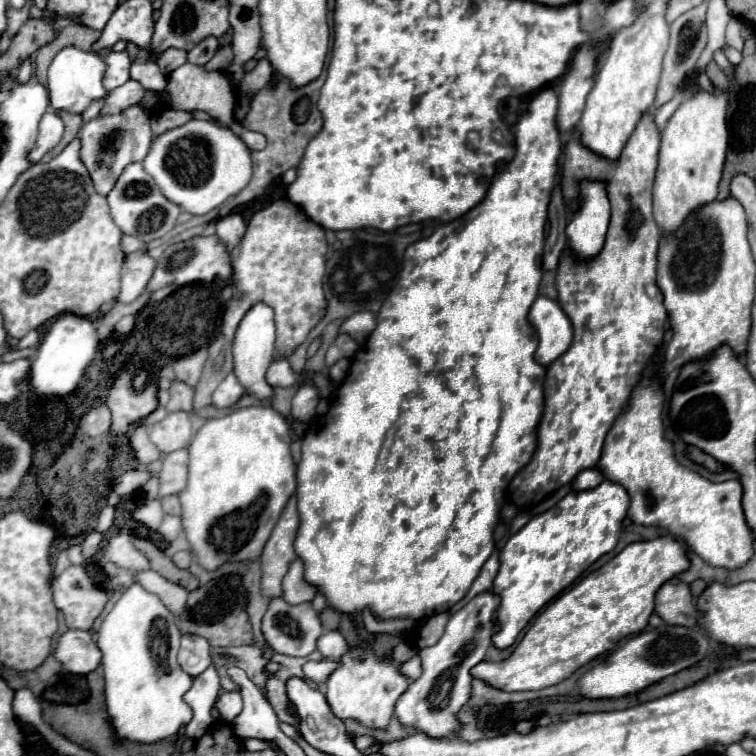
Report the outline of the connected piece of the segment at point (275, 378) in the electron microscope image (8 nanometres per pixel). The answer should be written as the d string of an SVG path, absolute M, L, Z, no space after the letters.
M276 359L266 371L266 383L272 387L290 387L302 381L302 375L294 373L286 359Z

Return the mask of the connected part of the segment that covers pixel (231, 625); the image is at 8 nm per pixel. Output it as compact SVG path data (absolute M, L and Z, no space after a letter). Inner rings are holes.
M224 575L220 579L212 579L204 583L202 587L190 591L188 599L188 613L180 615L176 619L176 625L182 633L202 635L208 639L210 647L238 647L238 645L254 645L254 633L252 623L246 613L248 605L248 591L242 585L240 575ZM200 605L202 605L202 617L200 617Z

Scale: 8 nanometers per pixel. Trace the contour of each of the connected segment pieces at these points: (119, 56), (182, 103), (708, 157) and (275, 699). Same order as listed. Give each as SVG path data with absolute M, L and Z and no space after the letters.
M110 51L106 57L104 57L108 69L106 69L106 75L104 75L104 87L106 91L110 93L112 89L124 85L128 79L130 79L130 57L126 51L122 53L114 53Z
M184 63L180 67L176 67L172 73L168 73L166 77L168 85L168 95L170 95L170 109L180 109L180 111L204 111L208 115L212 115L214 119L218 119L222 125L228 125L240 139L244 139L244 143L250 149L262 149L266 145L266 139L260 133L248 131L244 129L240 123L234 121L234 105L236 105L236 87L230 81L230 77L222 71L206 71L202 65L194 65L194 63Z
M698 89L674 111L662 131L660 161L654 181L654 219L662 231L676 231L688 217L688 211L716 199L728 149L726 107L728 99L724 93Z
M264 669L264 677L266 677L266 695L268 695L268 701L272 703L278 719L294 725L296 721L294 721L292 715L288 715L288 711L286 711L286 707L288 707L290 701L288 701L288 695L286 695L286 691L284 691L284 683L282 683L276 675L268 673L266 669Z

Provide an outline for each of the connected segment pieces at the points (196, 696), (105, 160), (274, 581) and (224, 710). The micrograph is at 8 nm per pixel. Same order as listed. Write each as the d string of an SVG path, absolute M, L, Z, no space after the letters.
M210 665L204 673L194 677L194 683L190 691L184 695L184 701L192 707L192 719L186 725L186 737L192 741L198 741L204 731L214 723L210 717L210 709L216 701L216 695L220 693L220 677L216 669Z
M134 105L120 115L106 115L106 117L96 117L90 123L82 125L80 129L80 141L82 141L82 151L80 157L84 159L84 165L88 167L94 187L100 195L108 195L112 189L112 183L120 177L124 167L134 161L142 161L144 155L148 153L148 147L152 143L152 129L150 129L150 117L144 113L140 105Z
M292 495L262 551L262 591L268 597L282 595L282 577L296 559L294 539L298 525L300 517L296 511L296 495Z
M238 691L222 693L222 697L218 701L218 711L220 711L222 721L232 723L240 715L240 711L242 711L242 695Z

